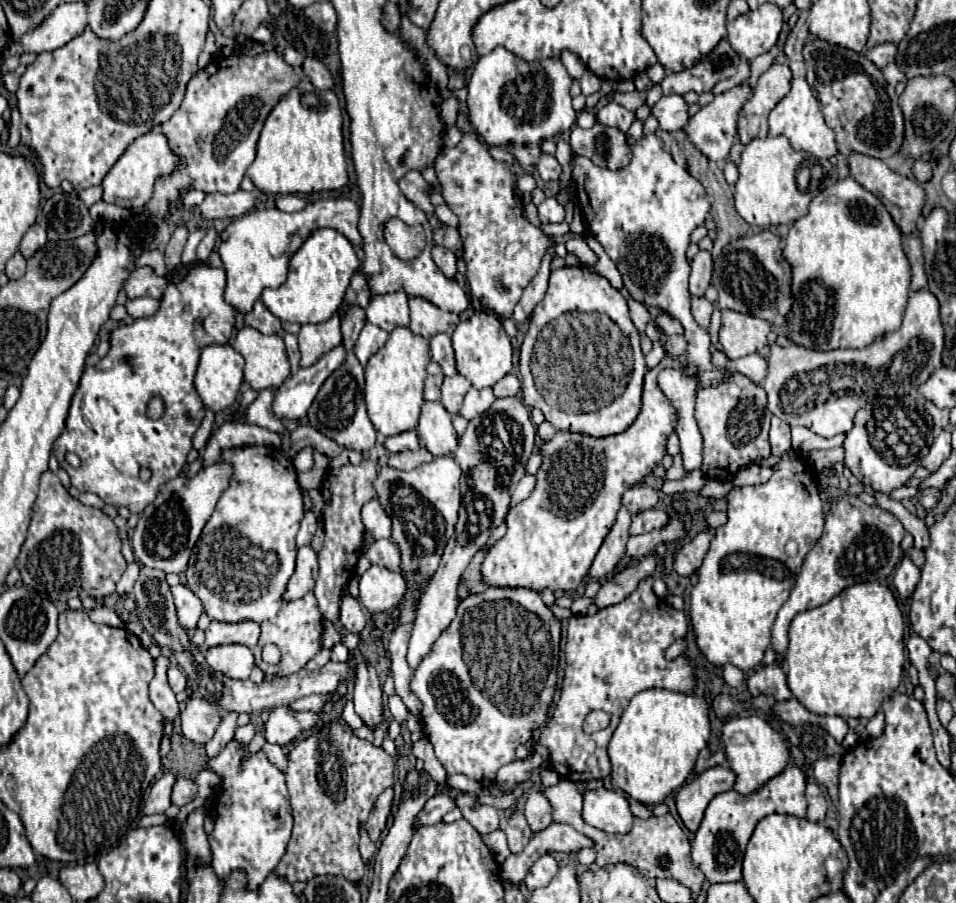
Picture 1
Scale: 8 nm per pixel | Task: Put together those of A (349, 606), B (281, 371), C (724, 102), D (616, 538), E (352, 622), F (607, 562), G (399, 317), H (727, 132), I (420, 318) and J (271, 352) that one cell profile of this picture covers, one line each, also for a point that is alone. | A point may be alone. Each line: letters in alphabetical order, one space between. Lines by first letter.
A E
B J
C H
D F
G
I

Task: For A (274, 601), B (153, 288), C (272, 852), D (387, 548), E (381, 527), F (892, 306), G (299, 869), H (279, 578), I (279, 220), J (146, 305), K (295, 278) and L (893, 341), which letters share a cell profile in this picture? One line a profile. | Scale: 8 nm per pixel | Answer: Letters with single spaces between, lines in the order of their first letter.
A H
B
C
D
E
F
G
I
J
K
L

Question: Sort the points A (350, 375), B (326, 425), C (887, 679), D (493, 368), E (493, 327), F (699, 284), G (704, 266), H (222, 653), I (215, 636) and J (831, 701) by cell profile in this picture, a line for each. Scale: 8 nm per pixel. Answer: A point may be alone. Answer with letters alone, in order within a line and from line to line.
A B
C J
D E
F G
H
I

